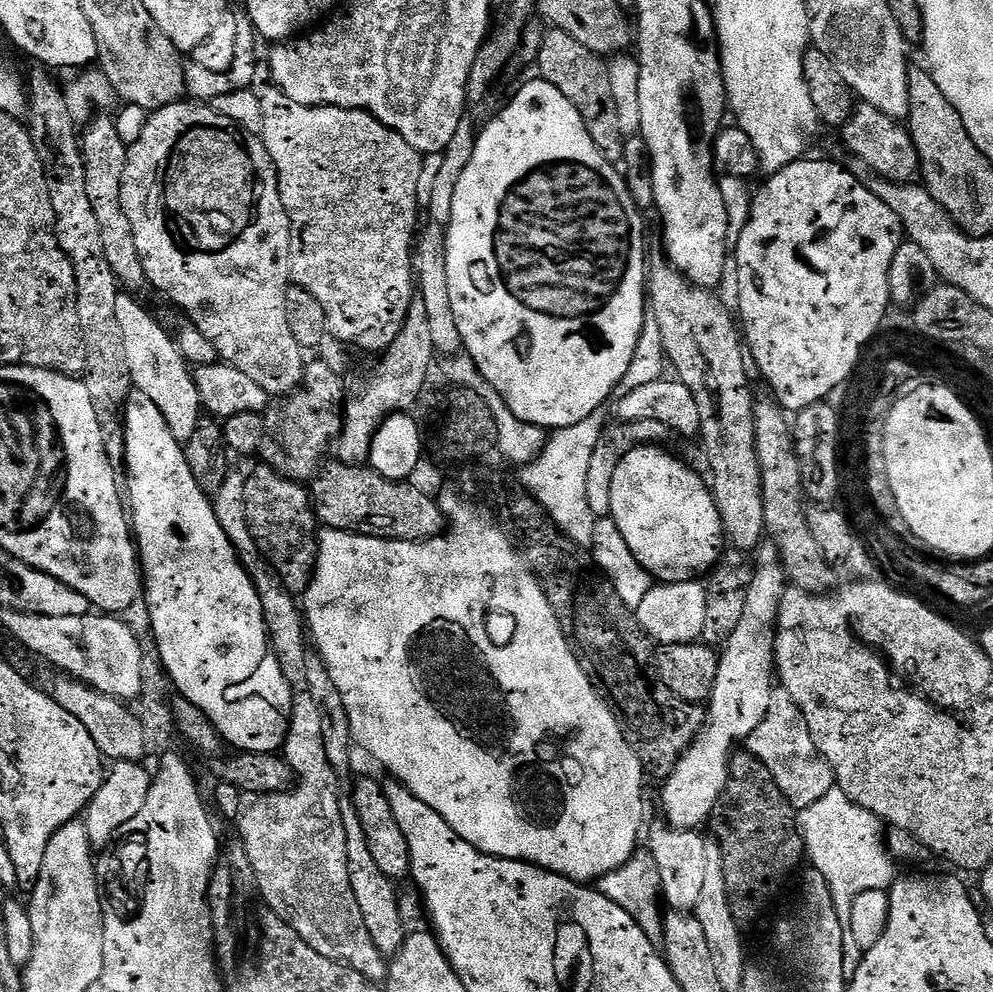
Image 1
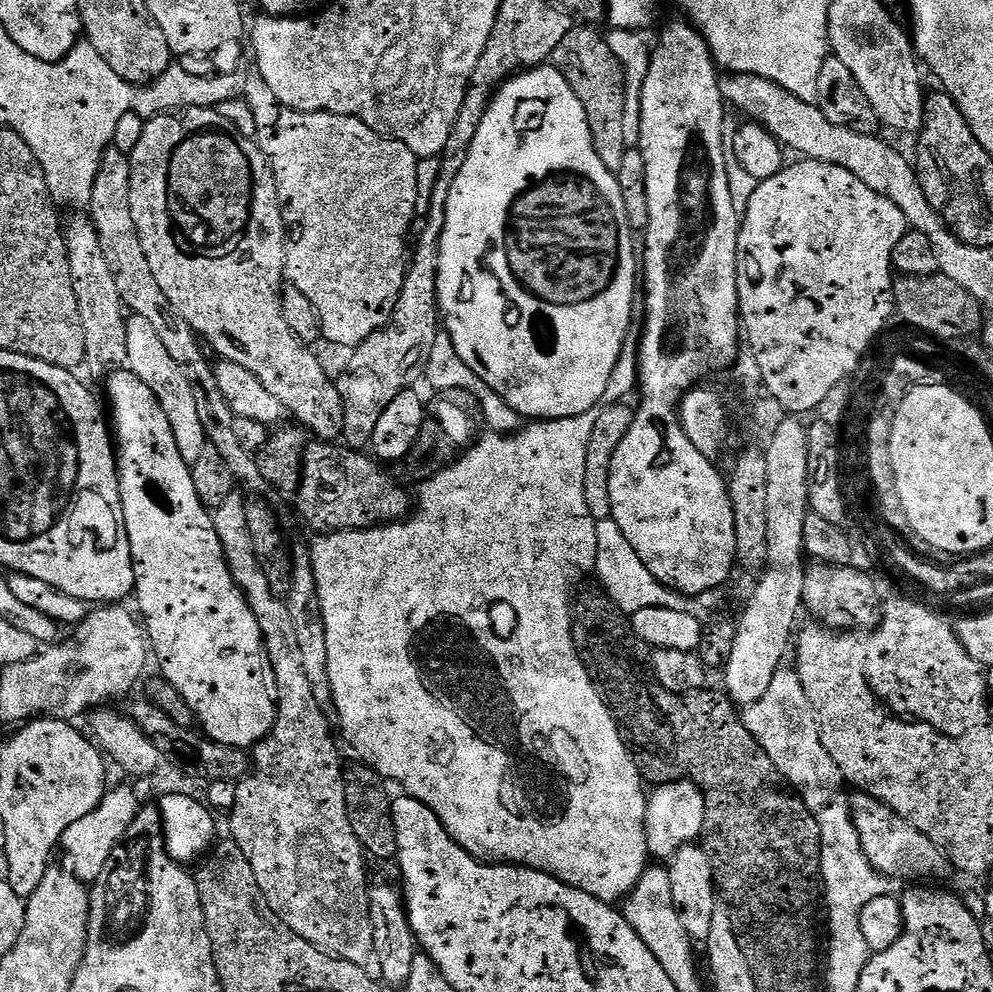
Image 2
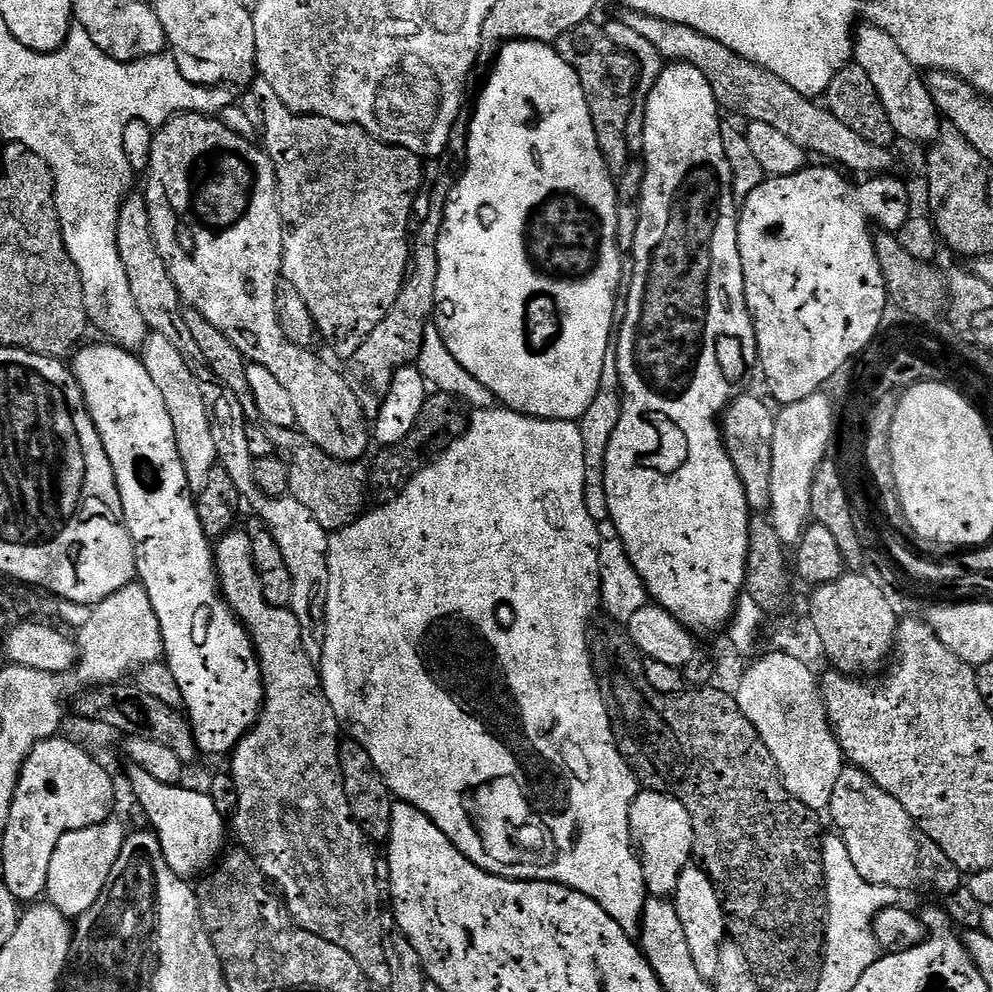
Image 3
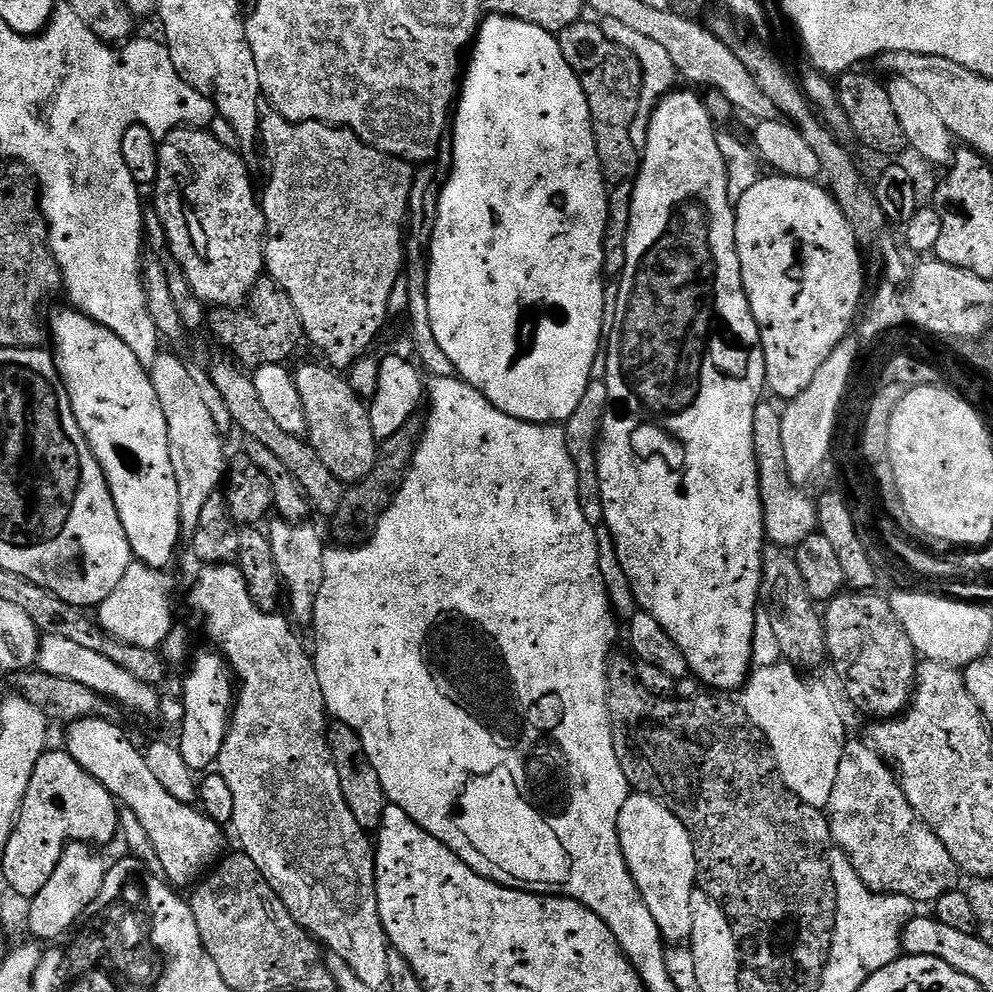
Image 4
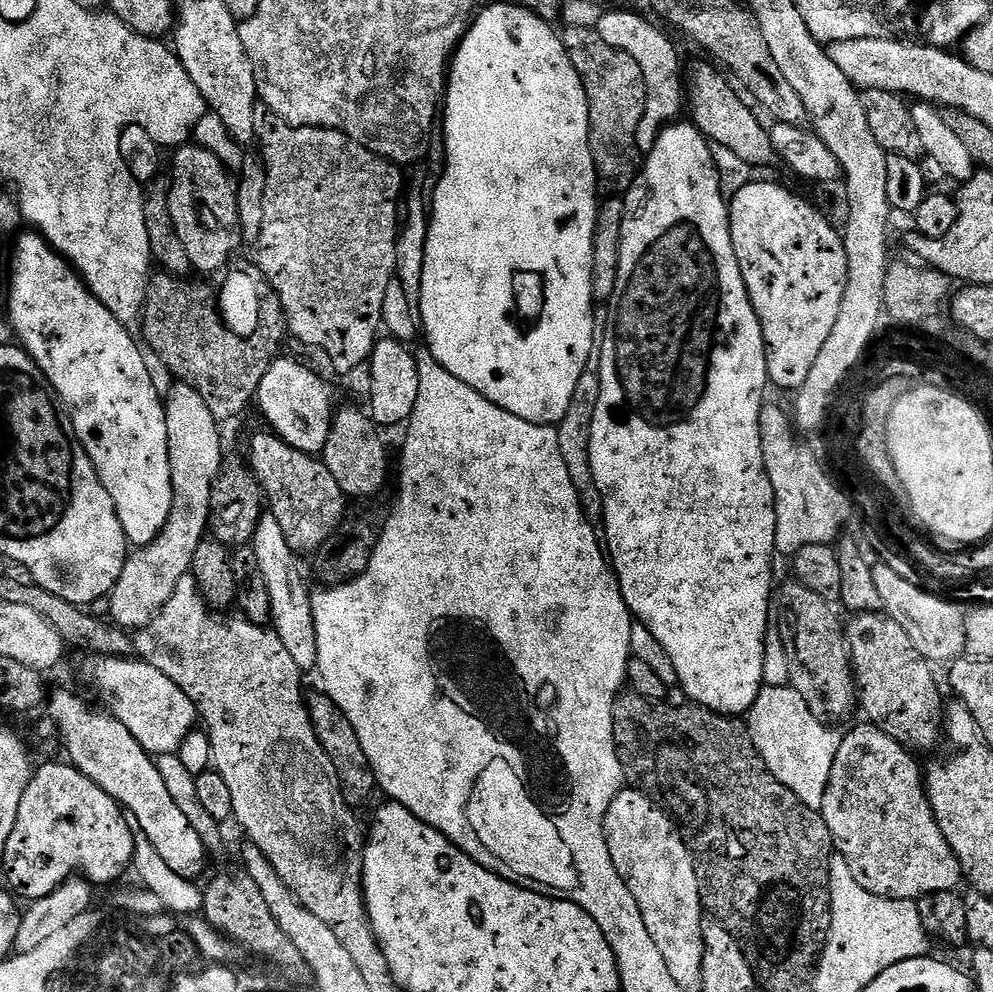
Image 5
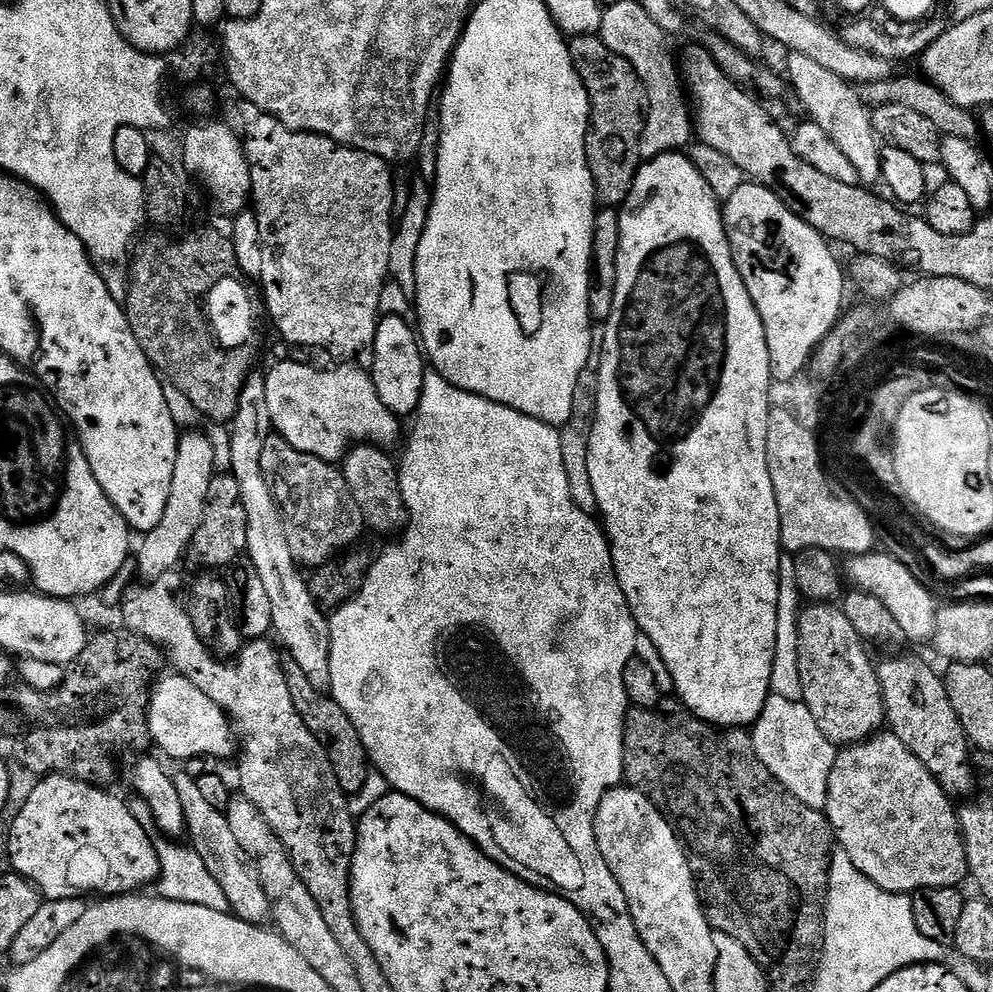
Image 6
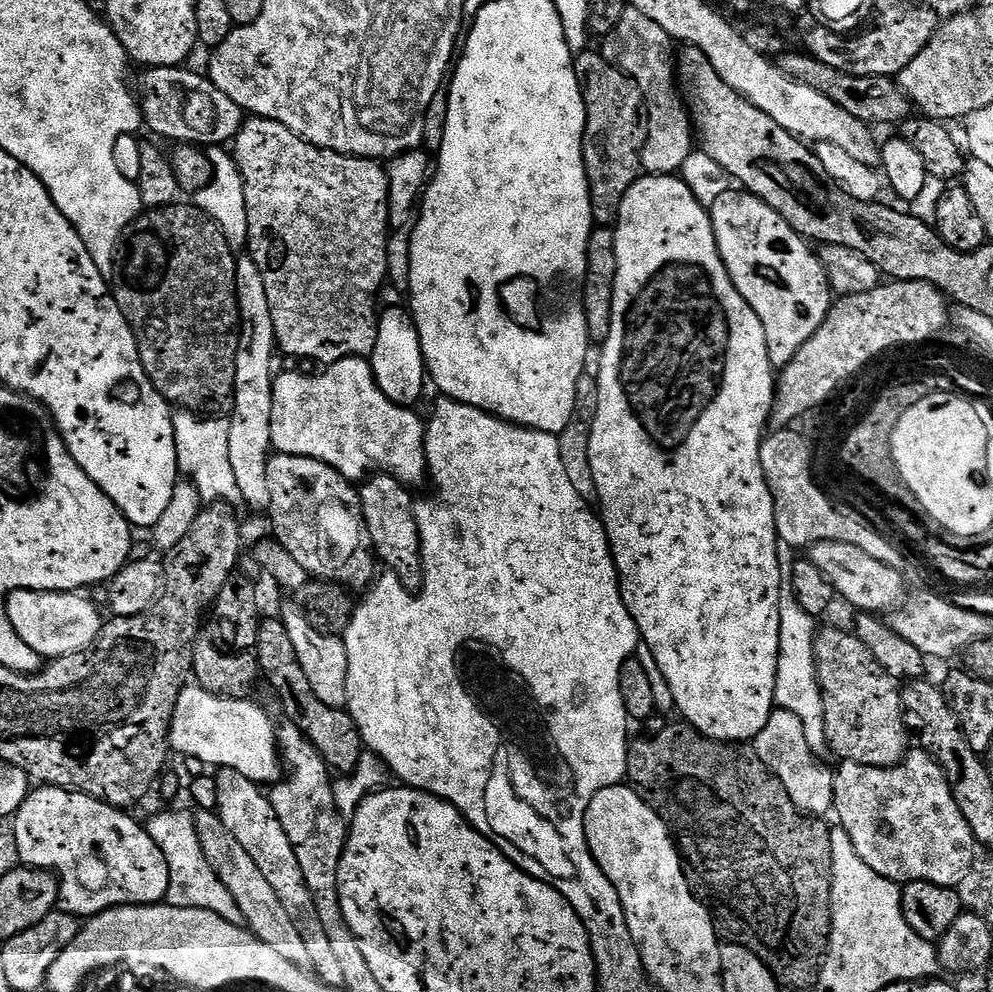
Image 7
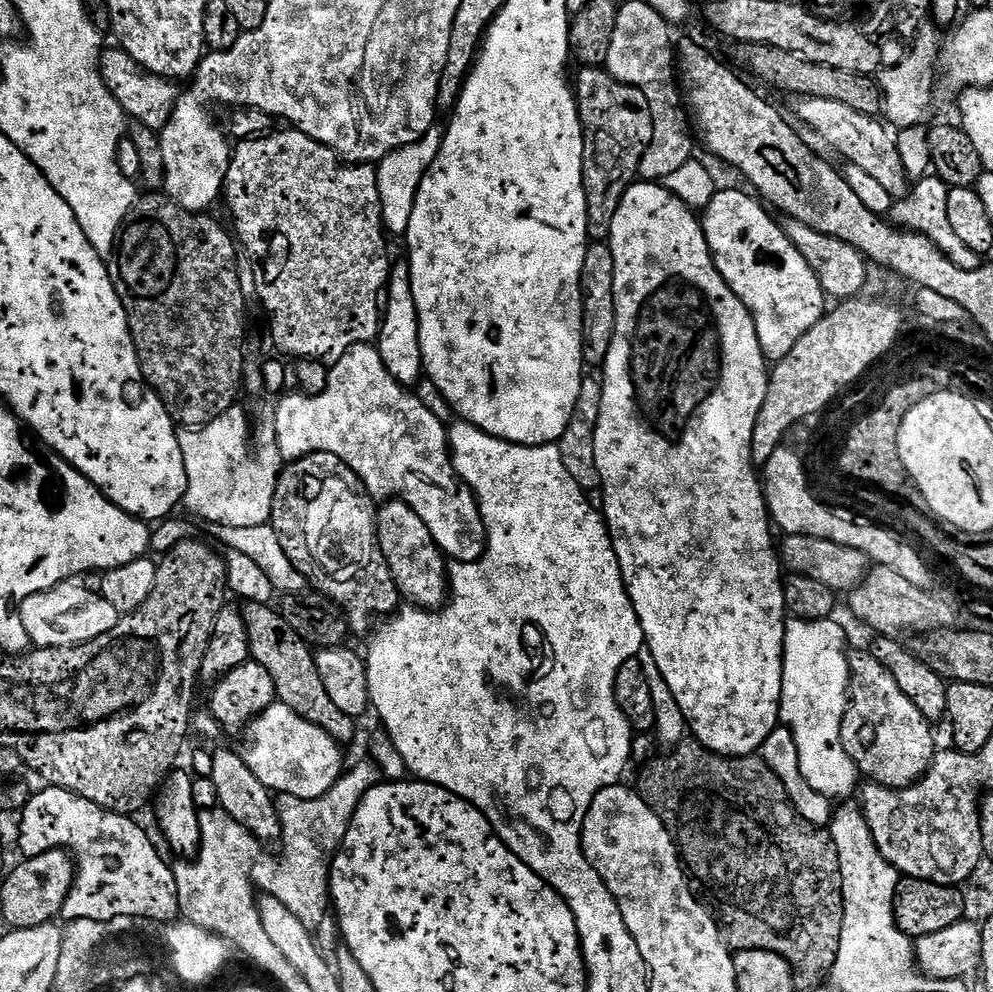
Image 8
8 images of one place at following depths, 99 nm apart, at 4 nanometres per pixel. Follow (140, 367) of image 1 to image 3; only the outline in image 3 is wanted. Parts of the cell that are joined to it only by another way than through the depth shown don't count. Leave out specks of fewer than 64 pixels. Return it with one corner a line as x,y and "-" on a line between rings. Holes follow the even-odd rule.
149,332
138,355
146,366
154,386
158,386
162,398
166,401
166,410
170,410
170,422
174,422
174,438
178,454
182,458
182,466
186,470
188,487
198,490
203,486
210,470
218,464
214,450
214,436
210,434
210,424
200,384
194,378
194,374
190,374
190,366
186,366
182,354
178,354
178,350
174,350
173,344
167,338
162,338
162,334

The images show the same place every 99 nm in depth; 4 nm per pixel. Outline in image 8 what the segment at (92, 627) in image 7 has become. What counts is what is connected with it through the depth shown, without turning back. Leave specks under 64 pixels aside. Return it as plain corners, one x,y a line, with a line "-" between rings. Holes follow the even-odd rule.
65,582
49,592
34,594
20,604
22,626
30,634
36,648
65,648
71,644
85,644
118,626
122,613
114,610
99,591
83,588
80,582

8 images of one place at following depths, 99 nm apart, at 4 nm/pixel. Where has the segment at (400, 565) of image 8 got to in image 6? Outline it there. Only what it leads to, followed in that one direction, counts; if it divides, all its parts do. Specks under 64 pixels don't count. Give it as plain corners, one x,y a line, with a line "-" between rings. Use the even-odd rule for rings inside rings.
369,443
348,449
343,461
342,471
348,487
348,495
356,503
361,521
376,532
399,533
406,524
404,499
400,493
400,474
395,459
387,456
387,451

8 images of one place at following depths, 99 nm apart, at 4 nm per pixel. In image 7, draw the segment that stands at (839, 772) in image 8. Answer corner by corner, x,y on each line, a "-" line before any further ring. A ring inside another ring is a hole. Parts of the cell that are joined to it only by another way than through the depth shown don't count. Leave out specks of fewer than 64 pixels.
788,586
780,594
780,649
778,650
778,674
776,675
776,708
790,710
790,714
802,722
802,730
806,730
806,740
816,753
820,754
828,748
828,739
824,731
824,703
820,693
820,683
816,677
816,634
817,621
802,606
798,606
798,598
794,590

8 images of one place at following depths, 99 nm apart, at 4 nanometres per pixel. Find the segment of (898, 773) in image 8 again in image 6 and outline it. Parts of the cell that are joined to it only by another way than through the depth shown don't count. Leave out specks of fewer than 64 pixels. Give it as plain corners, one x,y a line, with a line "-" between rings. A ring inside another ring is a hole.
835,603
812,604
801,611
798,622
800,695
810,714
814,714
814,722
818,722
818,730
822,730
822,734
831,744
837,746
861,744
885,727
880,683
874,660
868,657
867,650
869,651
865,641
860,639
858,630
854,630
854,626
850,626
850,621
846,619
843,607

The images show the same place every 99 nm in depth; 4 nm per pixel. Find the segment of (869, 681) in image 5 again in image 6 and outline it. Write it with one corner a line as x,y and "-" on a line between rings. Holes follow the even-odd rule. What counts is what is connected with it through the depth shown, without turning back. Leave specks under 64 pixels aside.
896,656
875,665
887,727
930,770
940,788
949,797
967,797
976,784
976,772
972,769
972,756
968,736
950,706
941,673
935,672
924,660
916,656

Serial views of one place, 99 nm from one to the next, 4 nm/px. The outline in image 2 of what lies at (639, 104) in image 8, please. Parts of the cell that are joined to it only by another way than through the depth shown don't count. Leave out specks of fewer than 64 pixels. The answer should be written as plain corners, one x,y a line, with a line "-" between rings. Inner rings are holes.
574,26
558,42
558,50
554,50
551,63
570,82
570,90
578,94
582,106
586,110
586,122
590,126
590,138
594,142
594,150
606,170
616,172
622,166
622,154
625,150
624,143
624,115
630,106
628,92
624,89
626,77
624,68
614,58
607,39
599,36
592,26

